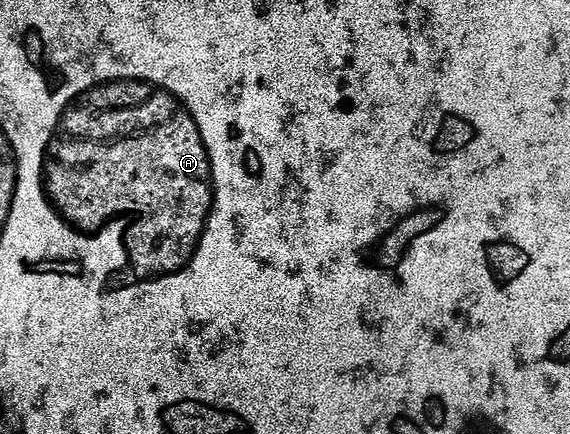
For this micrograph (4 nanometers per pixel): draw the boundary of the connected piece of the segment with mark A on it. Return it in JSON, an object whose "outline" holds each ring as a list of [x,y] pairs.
{"outline":[[[92,76],[88,88],[80,88],[64,100],[64,108],[56,112],[56,124],[40,148],[40,196],[68,232],[76,232],[84,240],[104,236],[104,232],[120,236],[120,268],[108,272],[112,276],[108,288],[112,288],[112,296],[120,296],[128,288],[160,284],[160,280],[184,276],[192,268],[192,260],[208,236],[212,212],[216,212],[216,164],[212,164],[204,128],[184,96],[176,96],[172,88],[144,80],[144,76]]]}

